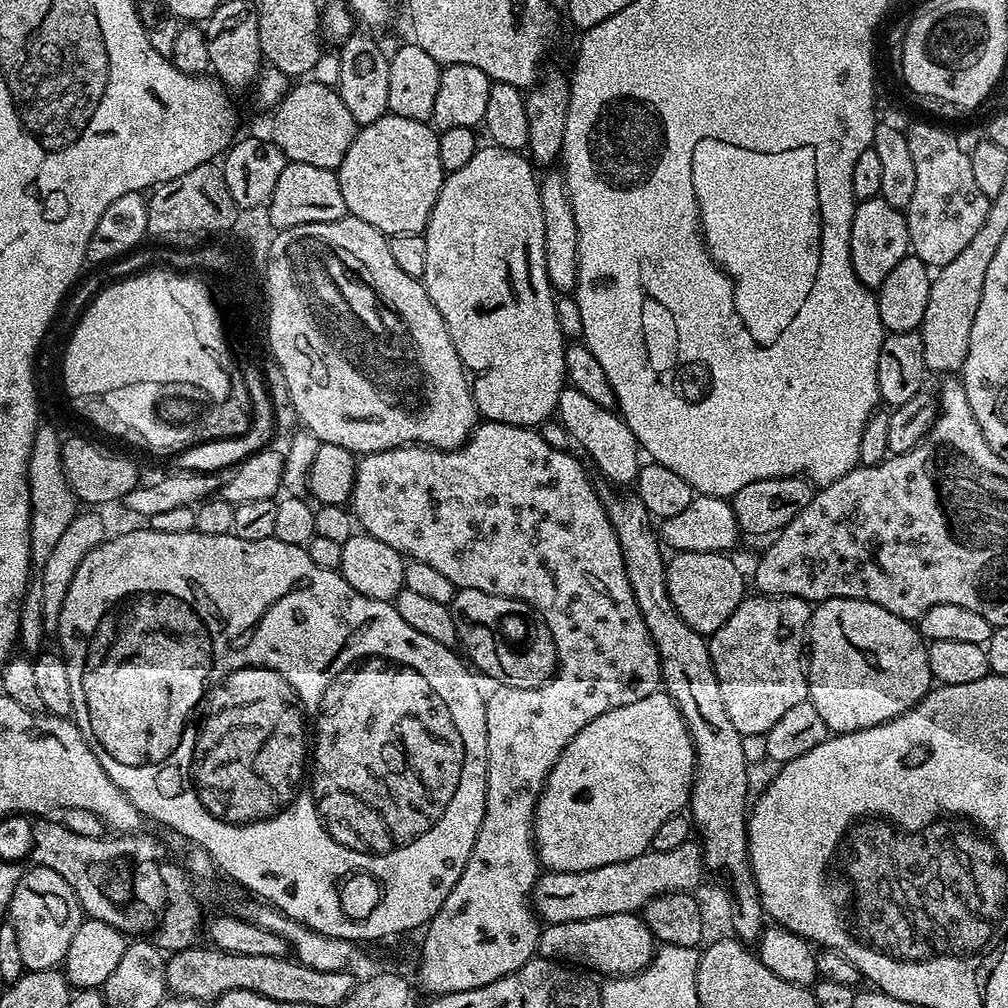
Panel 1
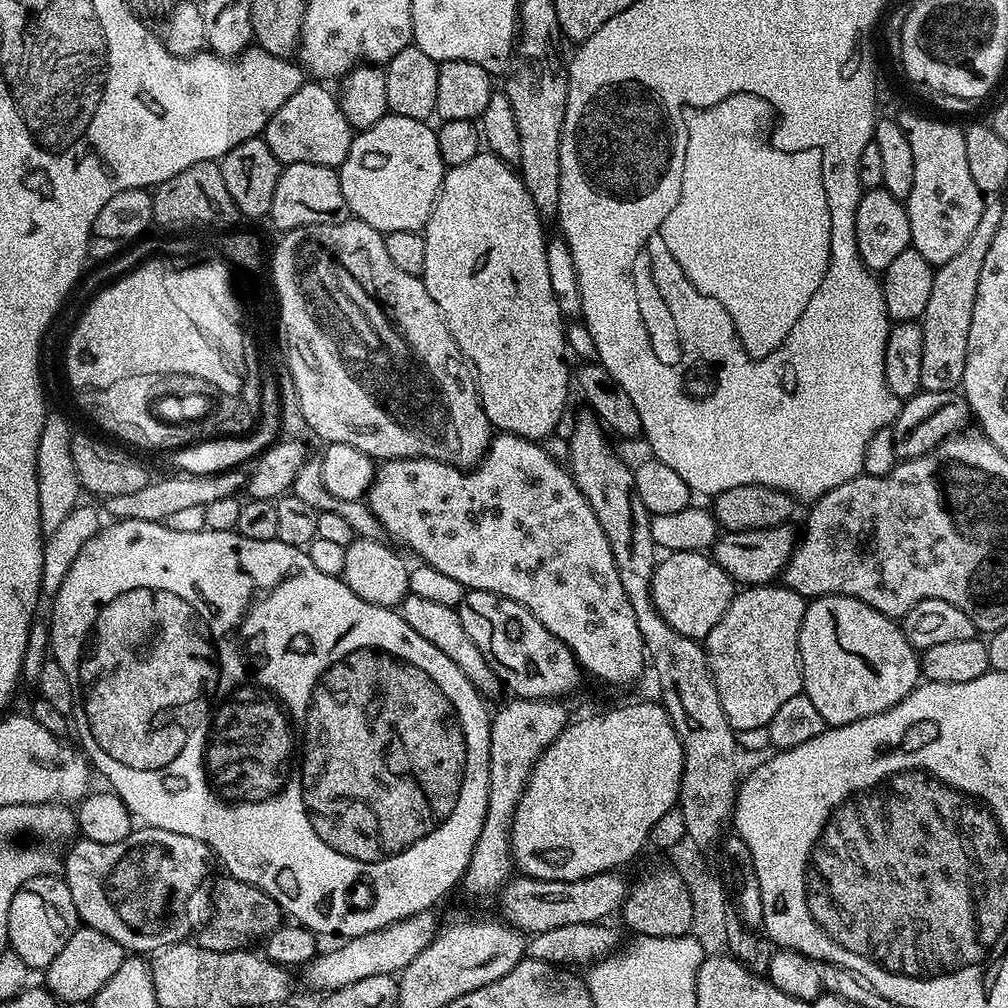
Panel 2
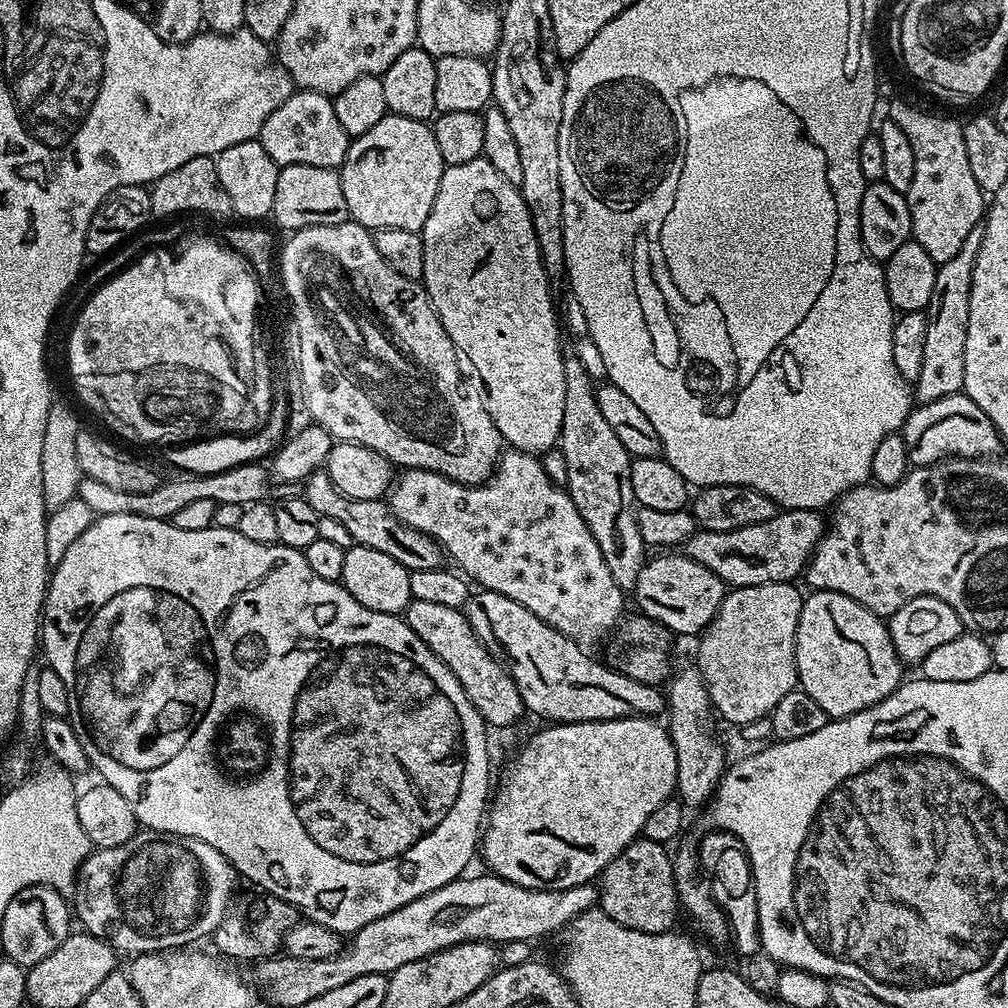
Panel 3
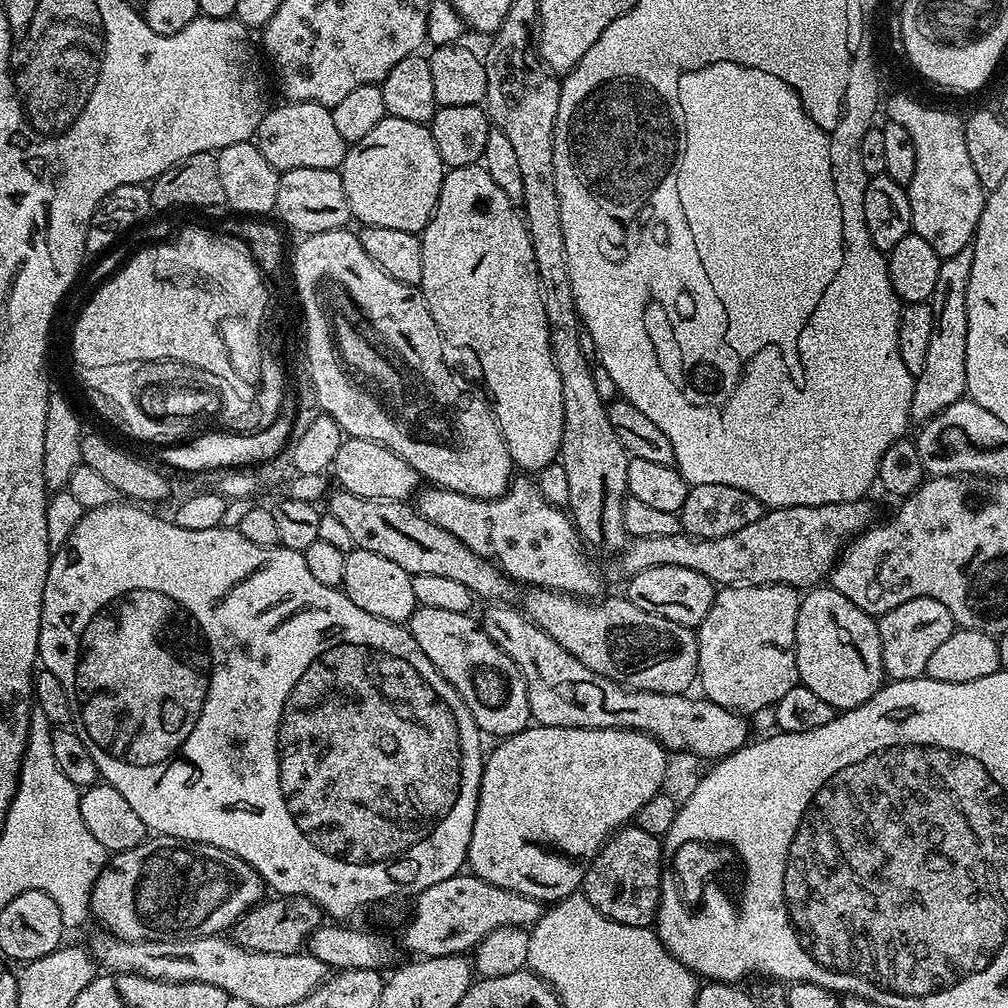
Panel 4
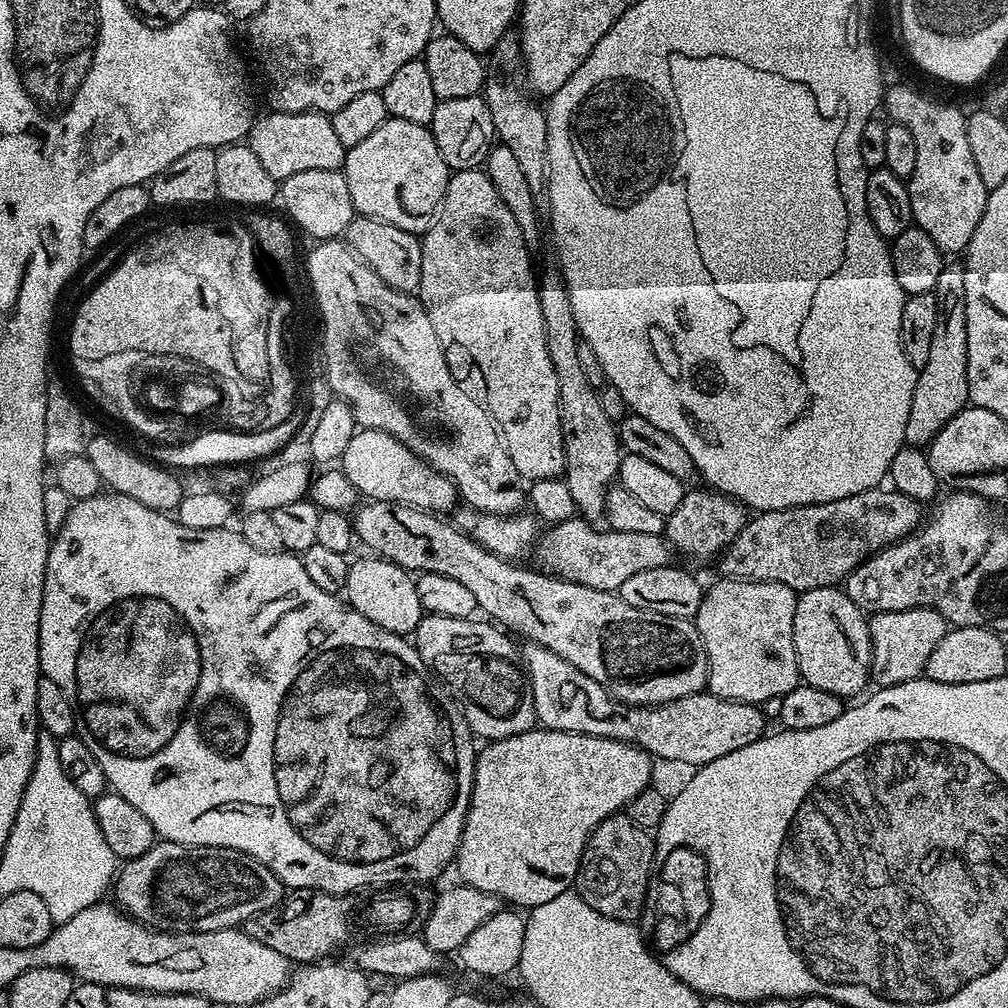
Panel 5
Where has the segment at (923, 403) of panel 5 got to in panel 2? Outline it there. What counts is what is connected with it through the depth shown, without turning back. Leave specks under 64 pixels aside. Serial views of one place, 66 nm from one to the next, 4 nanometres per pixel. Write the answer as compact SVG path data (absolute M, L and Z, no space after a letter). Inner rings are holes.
M1000 198L984 201L982 218L978 218L976 229L970 234L966 246L950 258L950 262L939 265L933 271L934 286L930 286L930 302L919 321L922 330L922 378L920 387L926 392L951 392L959 389L964 382L966 370L966 350L970 342L970 318L974 318L974 298L978 298L978 274L982 262L998 226L1002 222L1002 210L1006 206Z

